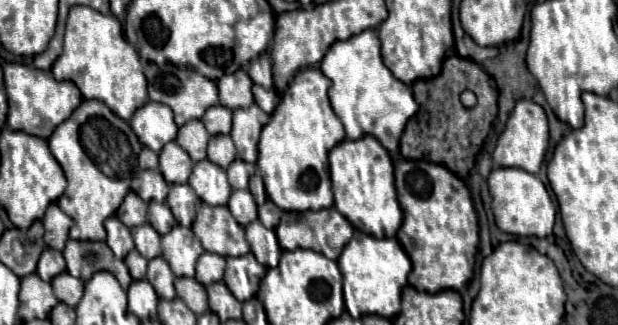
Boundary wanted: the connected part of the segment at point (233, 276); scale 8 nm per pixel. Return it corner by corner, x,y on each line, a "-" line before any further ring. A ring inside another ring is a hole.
252,253
242,257
228,257
224,283
228,285
228,289
232,289
232,295
240,303
244,303
256,295
264,273
266,267
260,265
256,257
252,257

